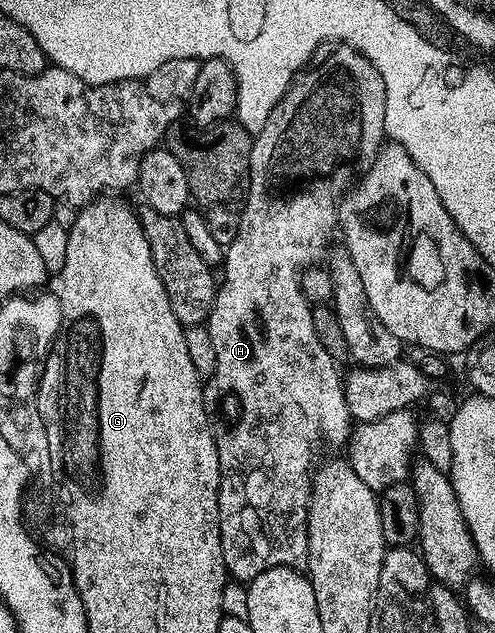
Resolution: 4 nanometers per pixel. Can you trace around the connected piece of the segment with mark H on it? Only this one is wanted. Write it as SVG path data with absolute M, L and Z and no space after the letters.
M331 41L318 47L310 64L304 67L295 76L290 87L284 90L282 101L269 113L265 125L254 136L251 145L251 183L247 186L245 202L242 204L244 207L241 207L237 241L233 241L231 246L226 248L225 262L221 267L221 282L215 292L215 304L205 324L208 335L212 339L213 349L216 350L216 369L206 380L203 388L203 402L206 403L208 412L213 413L213 430L219 458L219 532L223 560L227 566L228 576L232 580L250 581L271 567L298 568L306 560L307 510L311 504L313 478L311 446L315 443L315 430L323 426L329 434L336 435L340 441L346 440L351 434L353 420L343 393L341 371L339 375L330 353L319 344L319 335L315 332L315 319L311 316L313 307L302 293L300 274L304 268L320 262L323 246L327 243L327 234L334 227L336 230L339 223L340 202L349 184L356 178L355 166L362 159L370 161L379 154L380 146L385 139L386 104L385 81L381 81L381 73L377 73L377 69L371 66L370 61L356 47L351 47L342 41Z

